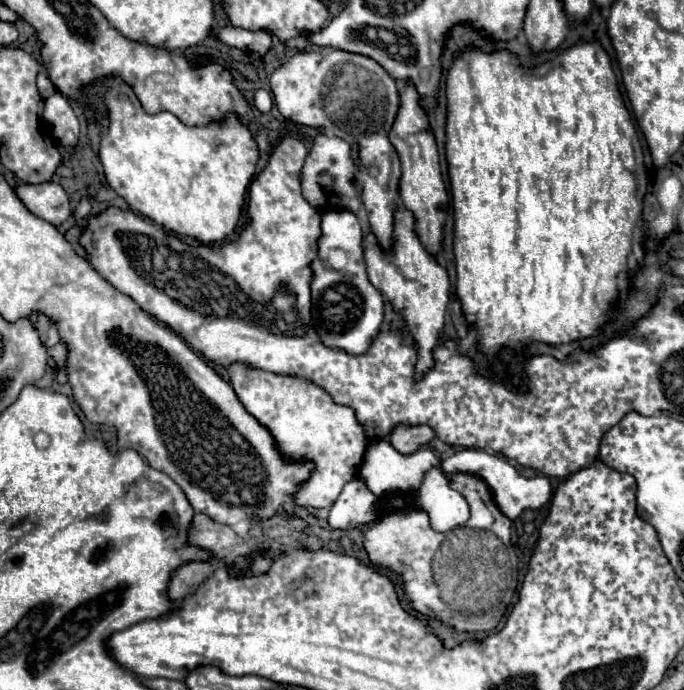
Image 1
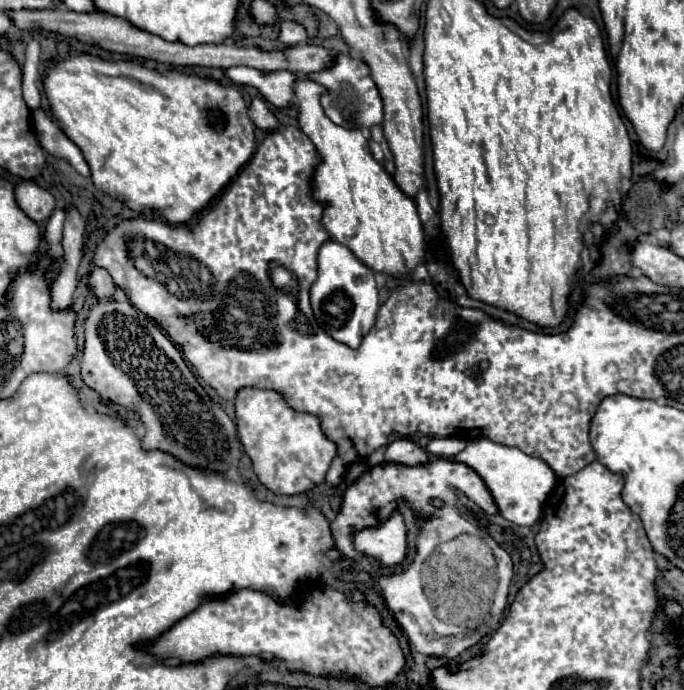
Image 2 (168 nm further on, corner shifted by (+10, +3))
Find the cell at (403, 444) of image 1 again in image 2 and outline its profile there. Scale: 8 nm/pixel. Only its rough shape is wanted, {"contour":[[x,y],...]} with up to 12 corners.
{"contour":[[411,440],[387,446],[385,460],[425,464],[427,454]]}

